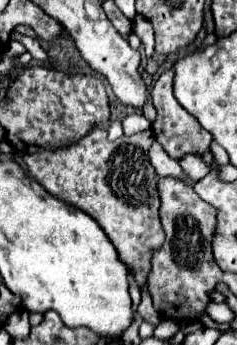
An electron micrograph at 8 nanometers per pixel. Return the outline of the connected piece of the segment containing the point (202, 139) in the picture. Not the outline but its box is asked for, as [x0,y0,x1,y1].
[151,72,211,158]

